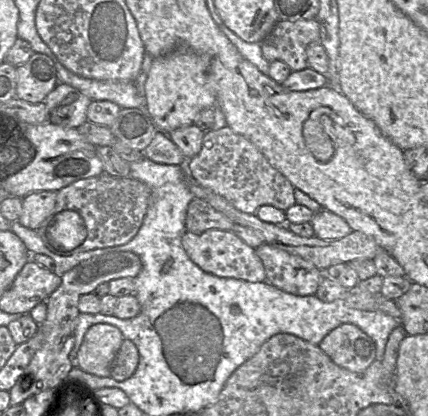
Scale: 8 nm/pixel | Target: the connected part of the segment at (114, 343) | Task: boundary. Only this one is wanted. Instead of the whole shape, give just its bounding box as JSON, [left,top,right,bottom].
[75,324,123,377]

